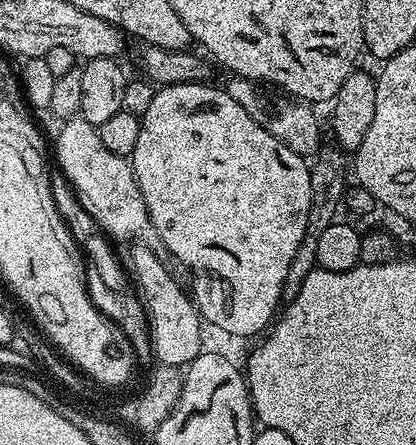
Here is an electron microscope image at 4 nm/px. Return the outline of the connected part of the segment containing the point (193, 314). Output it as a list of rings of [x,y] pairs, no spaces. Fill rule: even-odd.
[[[133,245],[129,249],[132,251],[128,254],[126,266],[134,283],[134,290],[140,303],[144,305],[155,361],[162,366],[184,368],[202,353],[203,346],[200,346],[204,342],[204,330],[200,327],[202,314],[196,311],[191,296],[180,287],[179,280],[164,267],[163,260],[148,246],[151,245]]]

